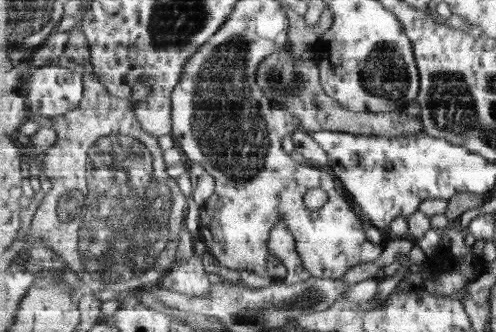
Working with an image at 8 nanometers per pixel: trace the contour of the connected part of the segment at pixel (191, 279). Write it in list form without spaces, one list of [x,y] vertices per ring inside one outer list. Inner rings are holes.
[[[192,253],[189,258],[181,259],[179,265],[170,269],[161,282],[167,290],[179,291],[191,298],[200,298],[213,287],[209,282],[209,275],[203,258]]]

